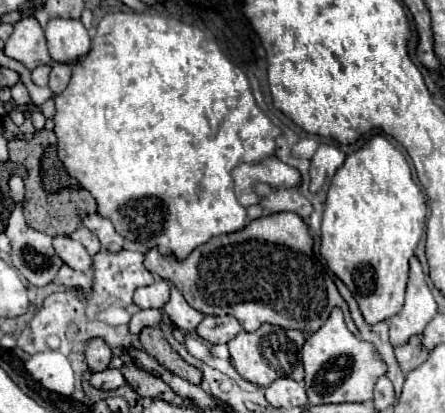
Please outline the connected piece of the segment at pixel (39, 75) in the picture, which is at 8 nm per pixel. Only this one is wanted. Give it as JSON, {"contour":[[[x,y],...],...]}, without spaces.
{"contour":[[[45,65],[37,67],[37,69],[31,73],[31,79],[33,79],[35,85],[47,87],[47,85],[49,85],[49,67],[45,67]]]}

